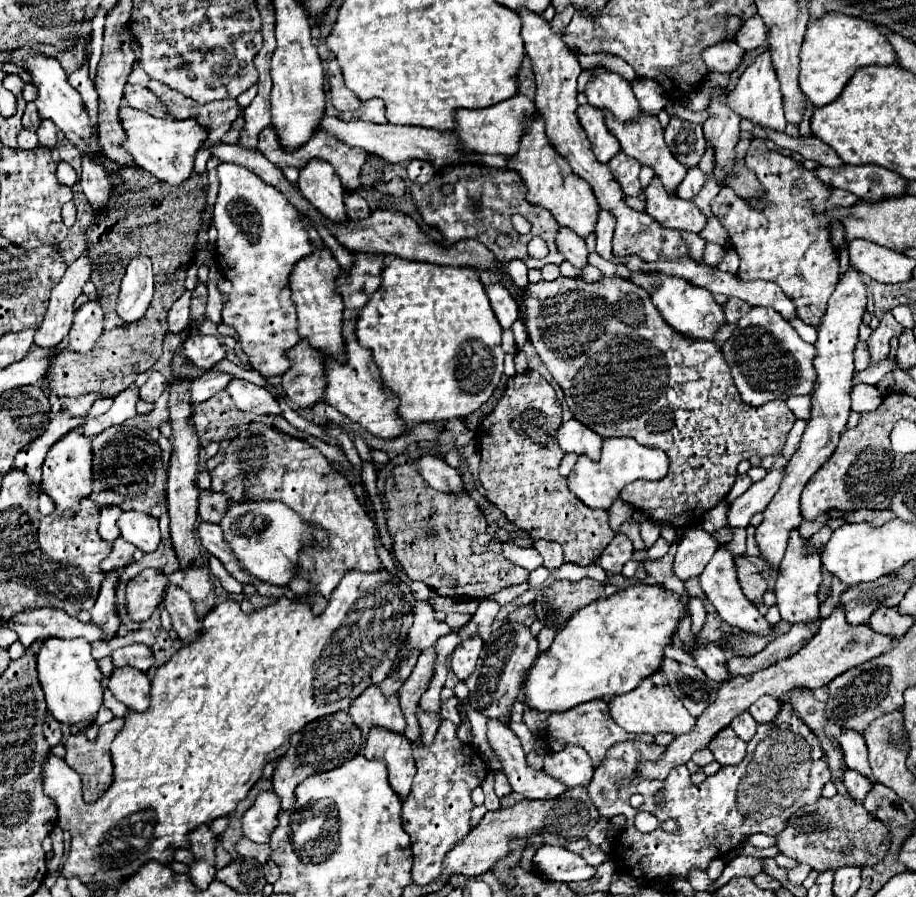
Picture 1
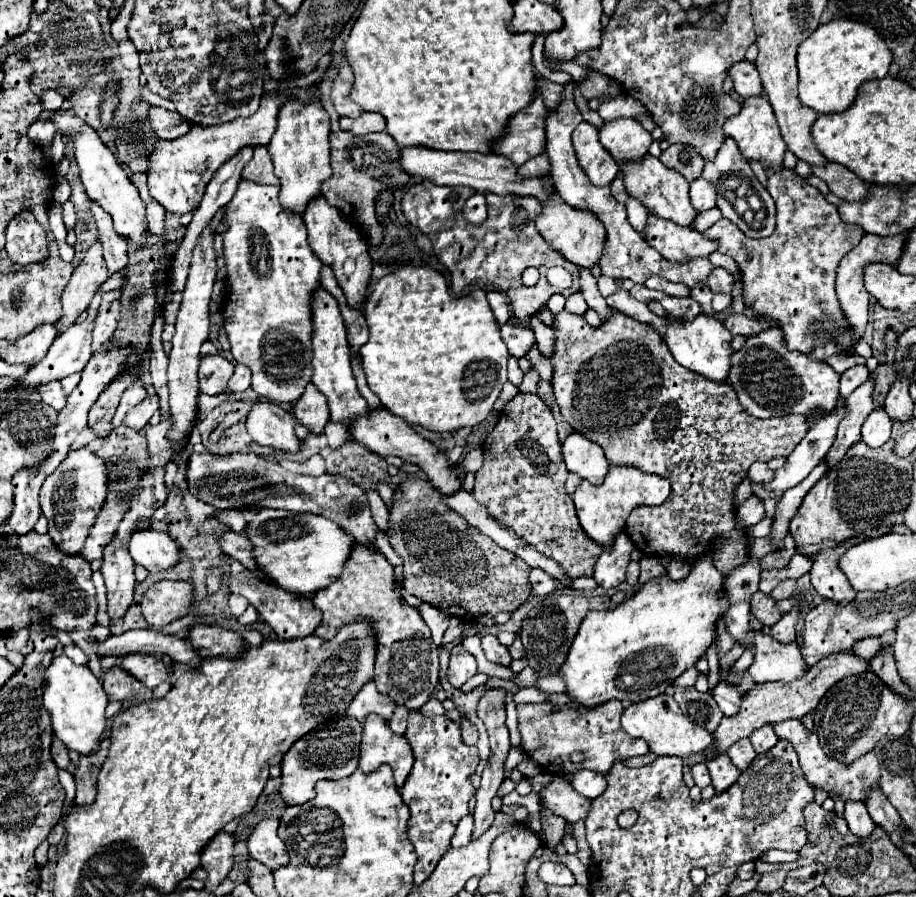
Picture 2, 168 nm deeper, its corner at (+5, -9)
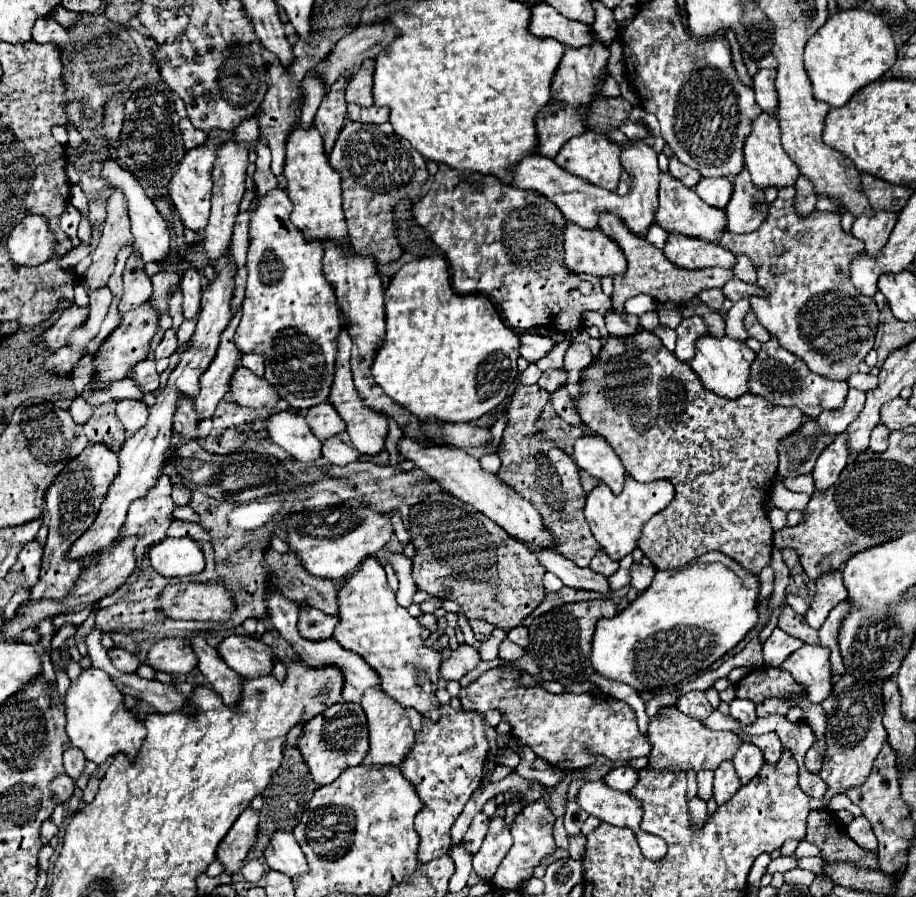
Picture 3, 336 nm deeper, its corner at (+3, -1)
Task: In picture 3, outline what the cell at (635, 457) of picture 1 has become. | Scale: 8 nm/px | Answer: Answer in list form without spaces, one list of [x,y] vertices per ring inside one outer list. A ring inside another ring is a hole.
[[[626,478],[624,490],[620,496],[614,496],[608,486],[596,486],[588,498],[586,498],[586,520],[590,524],[590,530],[594,538],[598,540],[600,548],[612,558],[612,560],[622,560],[624,556],[632,554],[634,548],[638,546],[638,538],[642,534],[644,524],[658,512],[662,512],[674,498],[674,486],[670,482],[650,482],[650,484],[640,484],[632,482],[632,478]]]

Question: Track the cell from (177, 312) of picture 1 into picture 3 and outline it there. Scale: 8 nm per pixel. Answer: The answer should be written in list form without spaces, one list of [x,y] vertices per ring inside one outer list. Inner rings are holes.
[[[170,328],[170,330],[166,330],[166,334],[164,334],[160,346],[156,348],[154,358],[156,358],[156,360],[160,360],[160,358],[168,358],[168,356],[172,356],[174,352],[176,352],[176,332]]]

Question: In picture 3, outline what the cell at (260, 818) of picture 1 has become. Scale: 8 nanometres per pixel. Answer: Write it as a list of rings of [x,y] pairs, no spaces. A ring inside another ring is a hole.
[[[278,832],[270,838],[270,846],[264,854],[268,866],[276,872],[282,872],[290,878],[296,878],[300,874],[308,874],[308,862],[304,852],[300,850],[296,838],[290,832]]]

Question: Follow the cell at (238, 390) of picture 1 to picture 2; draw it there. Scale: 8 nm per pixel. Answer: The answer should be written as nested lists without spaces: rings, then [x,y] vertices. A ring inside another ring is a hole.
[[[254,402],[246,418],[246,430],[254,442],[288,452],[298,450],[294,428],[296,418],[274,402]]]

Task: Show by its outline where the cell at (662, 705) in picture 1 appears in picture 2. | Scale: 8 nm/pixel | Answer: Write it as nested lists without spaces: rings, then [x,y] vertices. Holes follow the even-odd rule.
[[[660,694],[654,698],[648,698],[644,702],[634,702],[624,708],[622,712],[622,730],[630,734],[632,738],[642,738],[648,742],[650,750],[658,756],[670,754],[686,758],[688,754],[698,754],[700,750],[706,750],[712,742],[712,734],[700,726],[696,726],[688,716],[682,714],[676,700],[668,694]]]

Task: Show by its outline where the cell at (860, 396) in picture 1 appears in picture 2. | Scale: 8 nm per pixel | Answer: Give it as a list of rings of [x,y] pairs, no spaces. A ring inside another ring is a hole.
[[[874,408],[862,424],[862,440],[872,448],[880,448],[890,438],[890,426],[892,426],[892,422],[890,422],[890,416],[886,414],[886,410]]]

